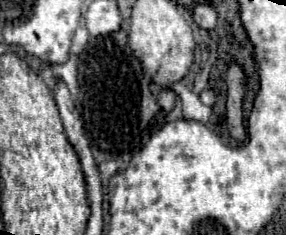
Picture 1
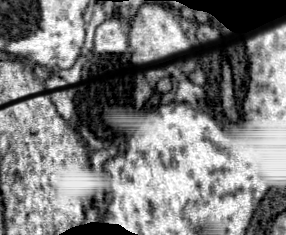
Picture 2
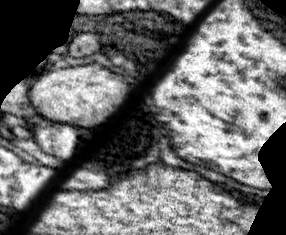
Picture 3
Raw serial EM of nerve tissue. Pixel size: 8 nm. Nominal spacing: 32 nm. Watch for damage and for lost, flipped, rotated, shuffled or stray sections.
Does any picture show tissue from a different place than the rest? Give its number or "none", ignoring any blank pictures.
none

